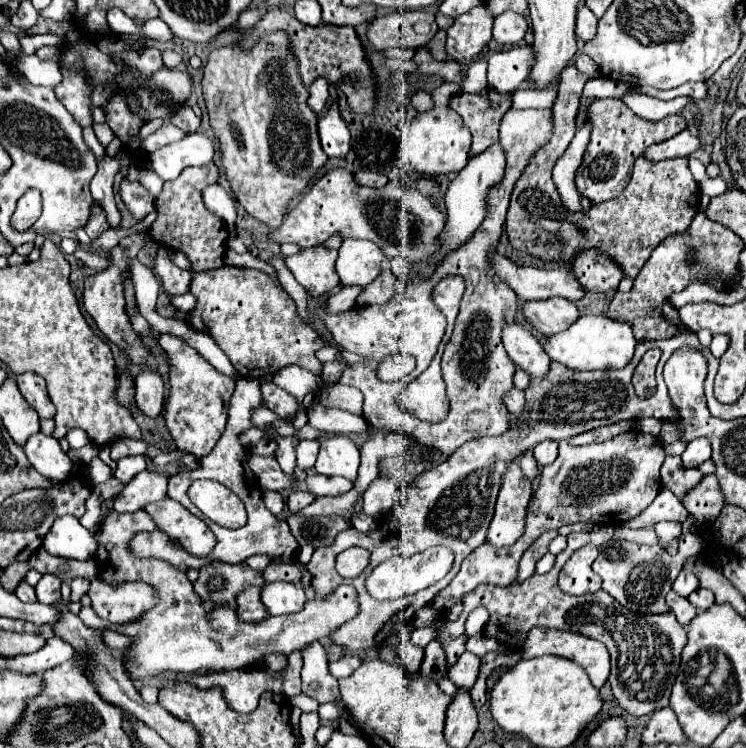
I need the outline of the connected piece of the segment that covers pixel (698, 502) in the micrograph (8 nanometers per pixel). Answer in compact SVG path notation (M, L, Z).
M708 474L700 480L700 484L696 484L696 488L692 488L692 492L688 492L688 496L682 498L682 504L690 514L694 514L694 518L700 524L704 524L708 520L714 522L720 516L720 510L726 502L716 476Z

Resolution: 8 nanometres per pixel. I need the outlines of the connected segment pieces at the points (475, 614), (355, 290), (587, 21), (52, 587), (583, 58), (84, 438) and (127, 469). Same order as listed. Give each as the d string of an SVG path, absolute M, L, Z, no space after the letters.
M476 608L468 614L466 618L466 636L476 636L484 630L486 622L489 620L488 610L486 608Z
M357 285L343 286L338 294L328 298L328 314L338 314L354 308L356 298L362 290L364 288Z
M580 8L576 20L576 36L588 42L592 40L592 36L596 36L596 26L598 26L598 18L588 8Z
M44 574L42 580L36 584L36 596L42 604L56 604L60 602L60 578L52 574Z
M584 52L581 53L574 61L576 67L580 72L583 72L588 75L589 78L596 78L599 76L598 67L595 66L593 60Z
M72 430L72 432L68 432L66 440L70 442L70 448L82 448L82 446L86 446L90 442L88 434L84 430Z
M128 456L128 458L122 458L118 462L118 468L116 468L116 478L118 480L132 480L144 468L146 468L144 456Z

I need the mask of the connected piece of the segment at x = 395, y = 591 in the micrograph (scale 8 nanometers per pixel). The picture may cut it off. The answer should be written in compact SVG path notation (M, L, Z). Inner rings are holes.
M426 550L410 558L394 556L372 570L372 574L366 580L366 588L378 600L394 600L436 584L440 578L444 578L450 572L450 566L452 566L452 556L444 556L442 550Z

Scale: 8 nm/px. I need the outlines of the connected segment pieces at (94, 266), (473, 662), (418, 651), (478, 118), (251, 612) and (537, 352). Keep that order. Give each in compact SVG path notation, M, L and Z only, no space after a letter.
M77 249L74 255L85 267L93 271L102 271L110 265L108 259L100 257L96 253L86 252L82 249Z
M464 652L458 658L458 662L452 664L452 668L448 668L448 678L464 690L470 690L476 684L478 674L480 674L480 658L470 652Z
M408 642L408 644L396 646L396 656L398 656L398 664L402 664L408 670L408 674L416 676L420 670L420 664L422 664L424 650L420 646L414 646Z
M484 88L478 94L456 92L450 100L450 108L464 118L474 146L470 146L470 158L484 152L488 146L498 142L498 126L506 110L512 106L514 92L496 92Z
M246 588L244 592L240 592L236 614L242 622L254 622L254 624L270 616L268 610L264 610L264 604L260 600L260 588Z
M506 322L502 328L502 344L514 364L528 370L530 376L546 376L550 358L538 338L532 336L532 332L528 332L522 324Z

